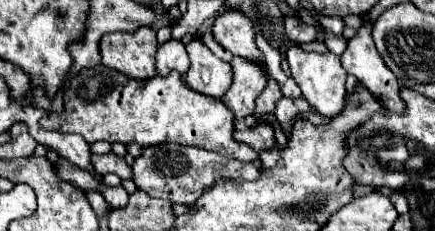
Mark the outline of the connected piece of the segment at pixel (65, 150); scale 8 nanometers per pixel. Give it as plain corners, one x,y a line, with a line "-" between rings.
28,123
28,131
32,133
32,137
40,143
50,147
52,151
56,151
60,157
68,159
70,163
88,169
90,173
94,173
92,165
90,165
90,149
88,143
74,133
60,133
60,131
48,131
42,129
40,123

